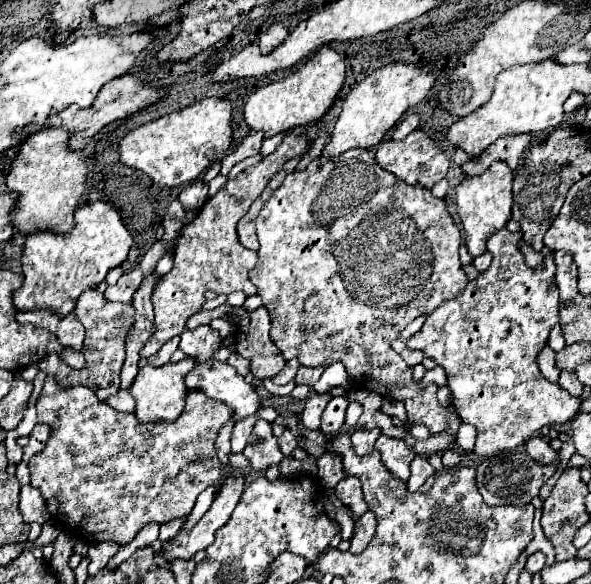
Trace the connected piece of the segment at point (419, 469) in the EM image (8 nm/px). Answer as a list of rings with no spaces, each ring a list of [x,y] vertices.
[[[416,456],[416,458],[412,460],[412,464],[410,464],[410,480],[406,482],[406,494],[416,492],[416,490],[424,484],[424,480],[426,480],[428,476],[432,476],[432,474],[434,474],[434,468],[432,468],[432,464],[426,460],[426,456]]]

